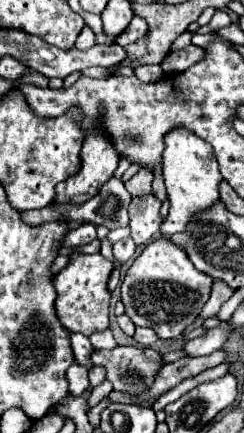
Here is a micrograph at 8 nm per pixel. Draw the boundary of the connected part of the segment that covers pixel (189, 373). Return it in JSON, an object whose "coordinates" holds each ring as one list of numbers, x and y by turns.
{"coordinates":[[224,349,214,351,212,355,206,355,206,357,194,357,194,359,182,357,174,363,162,365,156,379,152,381,152,387,148,387,148,391,144,391,144,395,124,395,120,391,112,391,108,397,112,403,136,403,136,405,142,401,158,399,160,395,164,395,166,391,176,387,180,381,184,381,188,377,196,377,198,373,224,363,226,357,228,357,228,353]]}

